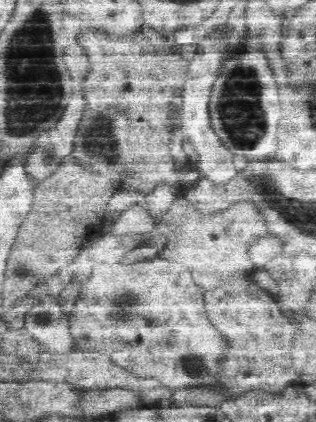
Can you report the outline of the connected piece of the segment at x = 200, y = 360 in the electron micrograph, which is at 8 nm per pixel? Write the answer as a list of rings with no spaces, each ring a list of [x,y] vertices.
[[[154,259],[146,265],[142,263],[134,267],[96,267],[92,279],[84,283],[80,299],[74,305],[72,325],[69,324],[69,329],[72,329],[79,351],[109,355],[112,361],[138,377],[156,377],[172,394],[180,389],[207,389],[219,395],[230,394],[229,379],[226,378],[225,372],[225,364],[230,358],[230,343],[212,325],[206,311],[204,295],[194,285],[190,273],[182,265]]]

